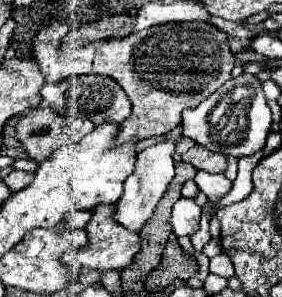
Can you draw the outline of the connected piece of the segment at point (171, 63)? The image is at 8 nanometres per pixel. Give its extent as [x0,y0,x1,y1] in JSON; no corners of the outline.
[32,23,234,143]

